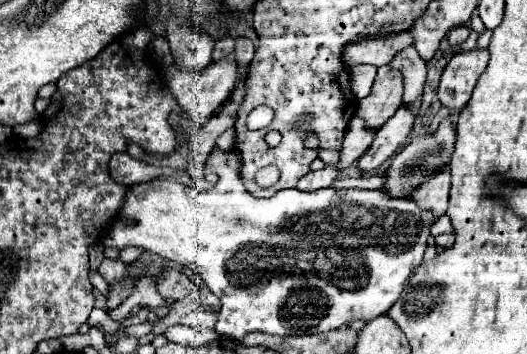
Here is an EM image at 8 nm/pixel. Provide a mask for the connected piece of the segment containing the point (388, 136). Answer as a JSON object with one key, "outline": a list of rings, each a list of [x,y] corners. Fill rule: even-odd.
{"outline":[[[400,105],[396,115],[392,115],[392,119],[388,119],[388,123],[384,123],[384,127],[376,131],[372,145],[358,159],[358,167],[364,171],[370,171],[380,167],[388,157],[392,157],[412,133],[414,119],[416,115],[412,113],[412,107]]]}

